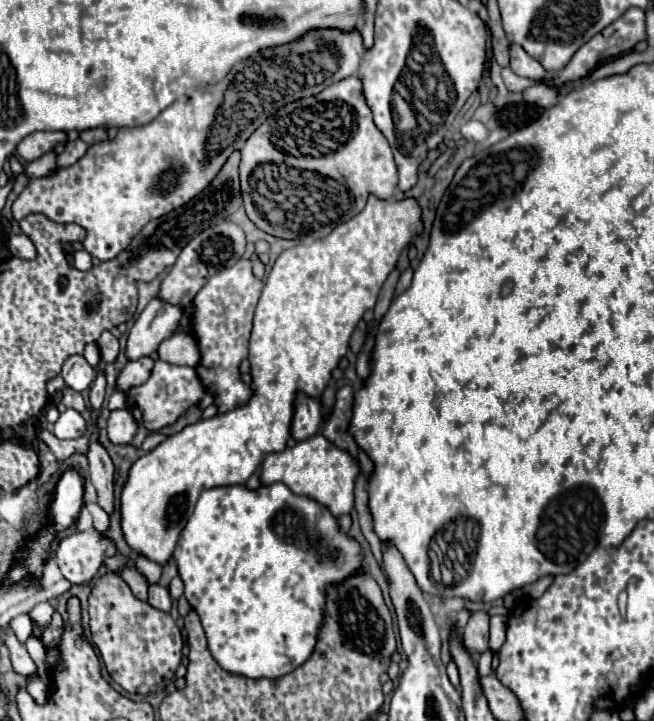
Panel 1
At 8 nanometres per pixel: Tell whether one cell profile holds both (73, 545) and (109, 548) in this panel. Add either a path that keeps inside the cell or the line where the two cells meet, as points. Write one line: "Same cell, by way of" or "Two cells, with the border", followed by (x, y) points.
Same cell, by way of (89, 542), (104, 544)

